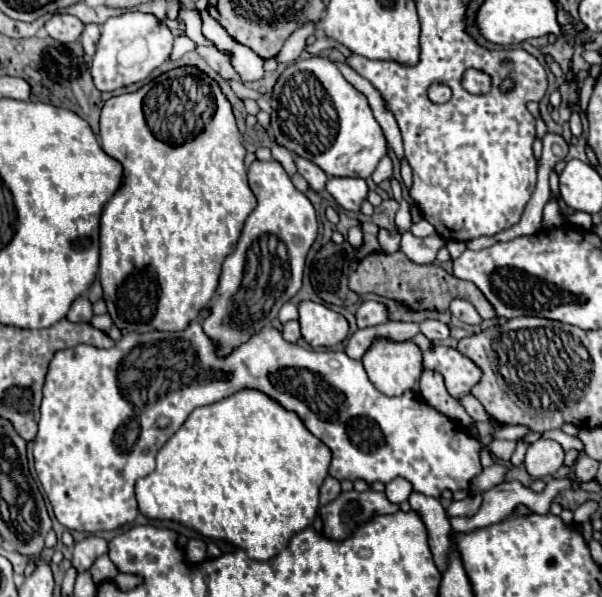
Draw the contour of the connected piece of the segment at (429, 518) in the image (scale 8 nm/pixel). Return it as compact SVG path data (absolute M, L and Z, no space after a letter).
M411 493L409 497L411 509L421 517L427 535L429 535L429 547L433 551L433 559L439 567L439 571L445 569L445 553L449 551L449 519L445 515L445 509L441 507L439 499L427 497L421 493Z

